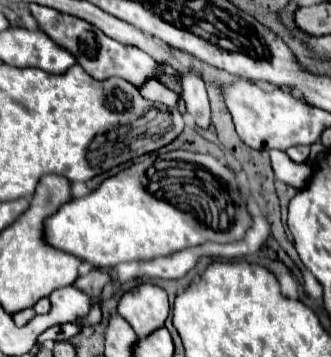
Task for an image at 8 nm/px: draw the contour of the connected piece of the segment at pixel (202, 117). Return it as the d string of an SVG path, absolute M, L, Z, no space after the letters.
M186 76L182 80L182 100L186 102L188 114L194 118L196 126L208 128L210 126L210 102L206 94L206 86L198 76Z

